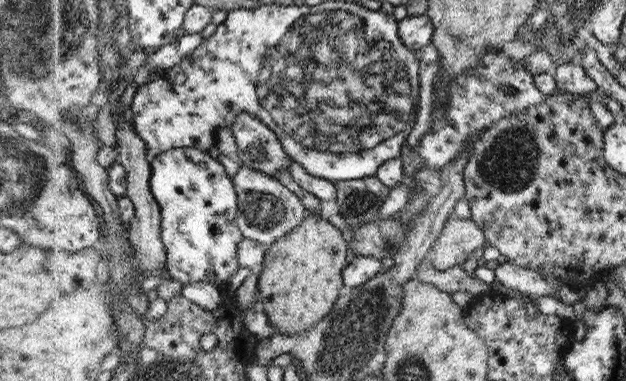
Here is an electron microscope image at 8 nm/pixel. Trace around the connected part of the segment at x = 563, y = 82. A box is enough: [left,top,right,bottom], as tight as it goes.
[552,63,598,95]

